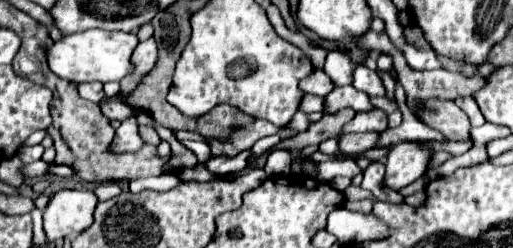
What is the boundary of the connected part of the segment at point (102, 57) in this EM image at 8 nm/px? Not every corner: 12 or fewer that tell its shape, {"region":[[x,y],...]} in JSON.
{"region":[[130,32],[64,34],[48,68],[70,82],[112,82],[132,72]]}

